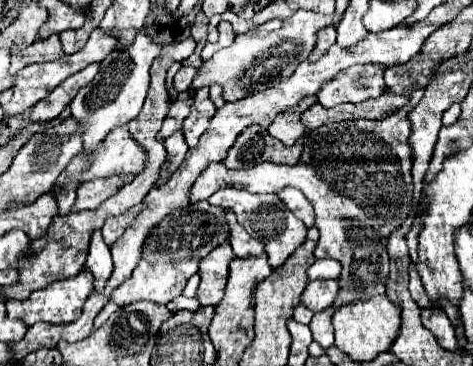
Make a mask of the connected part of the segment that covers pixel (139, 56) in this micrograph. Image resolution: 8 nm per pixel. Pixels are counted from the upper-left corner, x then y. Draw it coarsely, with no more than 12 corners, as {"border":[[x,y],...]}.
{"border":[[143,27],[71,101],[93,153],[139,115],[161,45]]}

